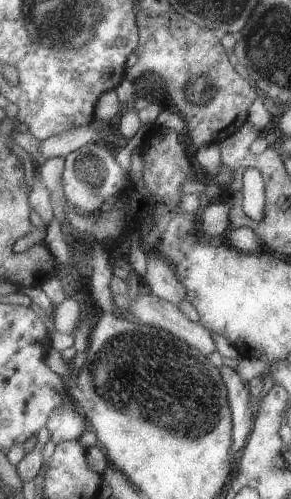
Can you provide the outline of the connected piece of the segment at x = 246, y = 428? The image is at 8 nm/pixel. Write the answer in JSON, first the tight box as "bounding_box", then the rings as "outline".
{"bounding_box":[222,366,259,468],"outline":[[[222,366],[224,380],[228,384],[232,408],[234,411],[234,441],[231,460],[236,468],[243,461],[249,440],[255,431],[259,405],[253,397],[250,386],[241,378],[241,374],[231,366]]]}

